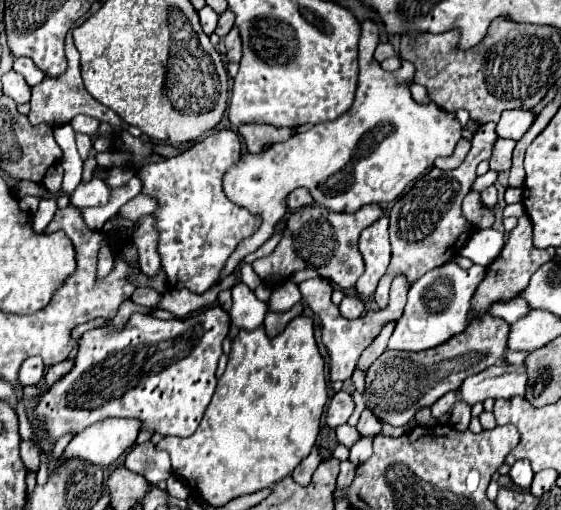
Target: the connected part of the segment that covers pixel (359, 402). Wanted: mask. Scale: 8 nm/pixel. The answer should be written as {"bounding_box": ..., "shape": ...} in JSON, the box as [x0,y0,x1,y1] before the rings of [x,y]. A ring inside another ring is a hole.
{"bounding_box":[347,390,366,426],"shape":[[[353,390],[353,394],[351,394],[351,396],[353,396],[355,409],[353,410],[353,414],[351,414],[351,418],[349,418],[347,422],[349,422],[351,426],[355,426],[355,424],[357,424],[357,420],[359,420],[359,416],[361,416],[361,413],[366,408],[366,406],[364,397],[359,394],[357,390]]]}

